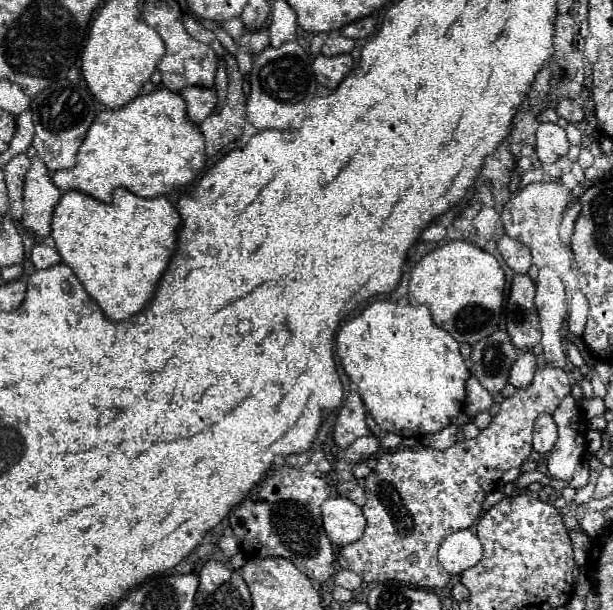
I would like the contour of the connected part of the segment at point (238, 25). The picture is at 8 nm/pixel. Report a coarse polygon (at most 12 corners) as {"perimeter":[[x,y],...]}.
{"perimeter":[[239,18],[225,20],[223,30],[235,44],[243,38],[243,22]]}

